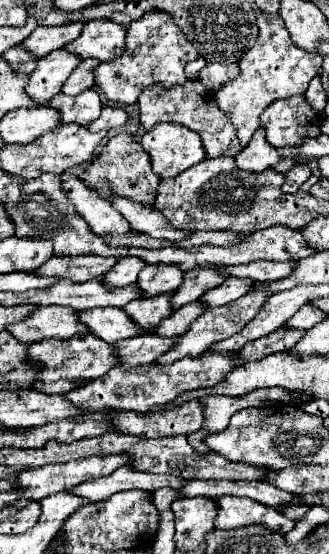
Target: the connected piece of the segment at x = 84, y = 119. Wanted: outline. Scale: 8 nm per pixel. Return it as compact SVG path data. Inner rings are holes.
M88 89L88 91L82 91L78 97L68 97L64 93L58 93L58 97L52 97L50 107L58 109L62 113L64 123L90 125L94 119L100 117L104 103L102 103L98 91Z

